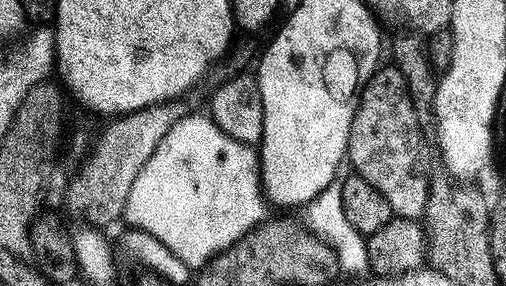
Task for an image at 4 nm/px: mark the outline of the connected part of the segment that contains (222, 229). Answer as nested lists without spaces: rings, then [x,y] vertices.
[[[189,114],[170,126],[166,138],[158,142],[158,150],[150,154],[150,162],[146,162],[138,178],[134,178],[134,186],[130,186],[130,198],[126,198],[123,215],[123,219],[129,220],[132,228],[154,234],[158,242],[163,242],[169,250],[178,254],[178,258],[182,258],[182,262],[186,262],[186,266],[194,270],[203,268],[217,254],[225,252],[250,229],[263,224],[269,215],[269,205],[260,183],[257,149],[230,138],[212,121],[211,115],[203,115]]]

